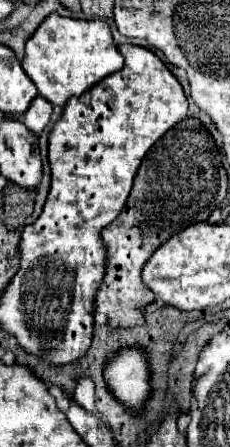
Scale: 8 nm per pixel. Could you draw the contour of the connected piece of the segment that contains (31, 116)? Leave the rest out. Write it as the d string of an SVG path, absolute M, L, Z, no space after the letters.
M36 96L28 110L24 112L24 124L34 132L34 134L40 134L42 128L48 124L50 120L50 114L52 114L52 104L48 100L44 100L42 96Z

